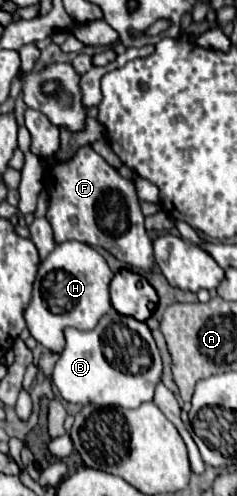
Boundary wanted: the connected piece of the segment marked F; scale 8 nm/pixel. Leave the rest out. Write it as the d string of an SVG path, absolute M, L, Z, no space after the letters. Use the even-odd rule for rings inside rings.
M89 144L81 146L77 154L66 162L53 162L47 172L49 210L47 220L53 228L55 242L79 240L91 246L107 248L121 262L151 270L153 246L143 226L143 214L137 198L135 184L125 180L115 168L111 168Z

